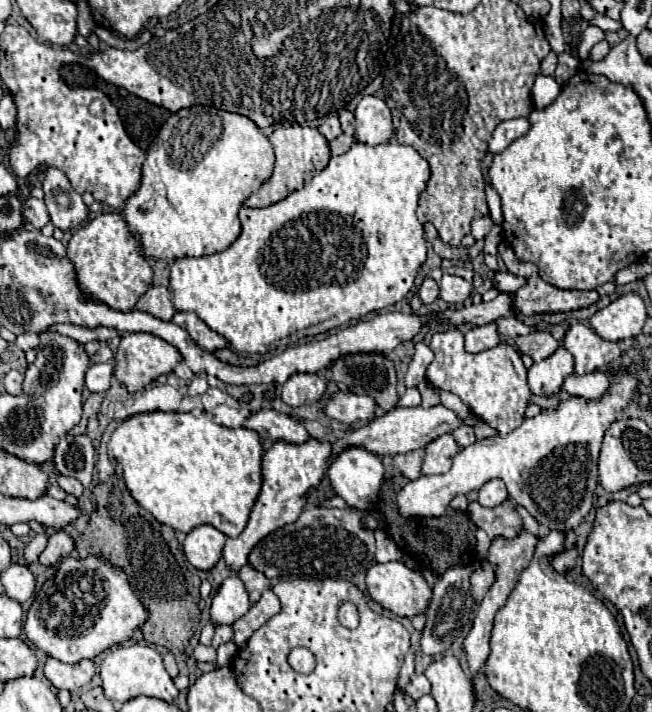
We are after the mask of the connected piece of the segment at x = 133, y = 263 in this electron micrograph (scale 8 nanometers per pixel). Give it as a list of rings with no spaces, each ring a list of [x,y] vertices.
[[[118,211],[100,213],[74,231],[66,251],[76,267],[76,283],[80,283],[84,299],[96,299],[96,303],[104,303],[114,311],[132,311],[140,295],[152,285],[152,269],[138,253],[136,239],[128,233],[126,221]]]

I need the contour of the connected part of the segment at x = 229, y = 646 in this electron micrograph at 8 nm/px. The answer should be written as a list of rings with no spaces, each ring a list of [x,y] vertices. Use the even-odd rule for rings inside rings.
[[[232,641],[220,645],[220,647],[218,647],[218,659],[216,659],[216,661],[218,661],[218,667],[228,667],[236,651],[238,651],[238,647],[236,647]]]

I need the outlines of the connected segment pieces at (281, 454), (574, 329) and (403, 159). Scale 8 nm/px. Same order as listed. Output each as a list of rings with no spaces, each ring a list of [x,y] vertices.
[[[310,439],[302,445],[290,445],[284,441],[278,441],[262,455],[262,487],[250,511],[248,525],[238,537],[228,537],[224,545],[224,559],[230,569],[238,571],[242,565],[246,565],[248,553],[264,535],[288,523],[294,523],[298,519],[312,487],[316,489],[320,485],[320,479],[324,477],[324,471],[328,467],[326,459],[330,451],[332,451],[330,443],[320,443],[316,439]]]
[[[580,323],[566,329],[564,347],[574,357],[576,375],[586,375],[610,361],[618,361],[624,355],[616,343],[602,339],[594,329]]]
[[[354,143],[344,155],[330,157],[330,163],[326,165],[324,171],[314,175],[310,183],[306,183],[300,191],[294,191],[292,195],[288,195],[280,203],[274,203],[274,205],[264,207],[264,209],[242,207],[240,209],[242,233],[226,251],[214,253],[214,255],[208,255],[208,257],[176,259],[172,269],[170,269],[170,291],[172,291],[174,307],[178,311],[196,313],[212,331],[226,337],[226,341],[230,343],[230,347],[234,351],[268,353],[270,349],[288,347],[288,345],[296,343],[298,339],[310,335],[312,327],[320,325],[322,321],[334,319],[334,327],[342,327],[342,325],[350,323],[352,319],[360,319],[362,315],[368,315],[376,309],[384,309],[388,305],[398,303],[412,289],[416,273],[418,273],[420,265],[426,261],[426,239],[424,239],[422,223],[416,219],[416,209],[418,209],[420,193],[426,187],[428,177],[430,177],[428,163],[408,145],[382,143],[382,145],[370,147],[370,145],[364,145],[364,143]]]

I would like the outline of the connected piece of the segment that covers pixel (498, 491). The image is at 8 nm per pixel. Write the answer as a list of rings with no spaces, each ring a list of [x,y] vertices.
[[[492,479],[480,489],[478,503],[484,505],[484,507],[496,507],[502,501],[506,501],[506,497],[508,497],[508,491],[506,491],[504,481],[502,479]]]

